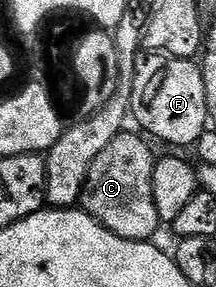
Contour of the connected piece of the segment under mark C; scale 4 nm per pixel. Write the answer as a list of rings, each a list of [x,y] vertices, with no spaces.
[[[141,134],[138,135],[117,135],[112,145],[108,145],[108,149],[104,149],[104,153],[100,153],[96,161],[92,161],[92,169],[88,169],[82,190],[80,207],[97,223],[104,225],[104,229],[120,237],[150,241],[160,228],[156,197],[152,197],[152,173],[156,155],[150,152],[151,144]]]

